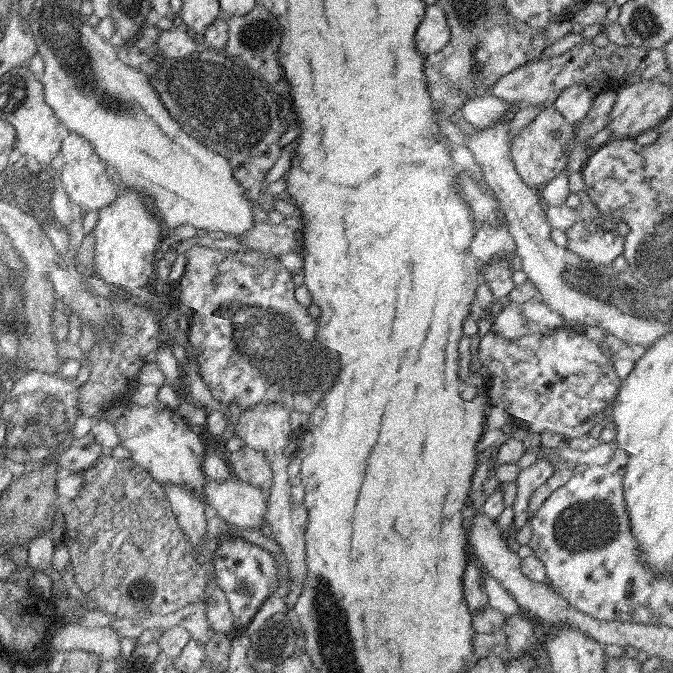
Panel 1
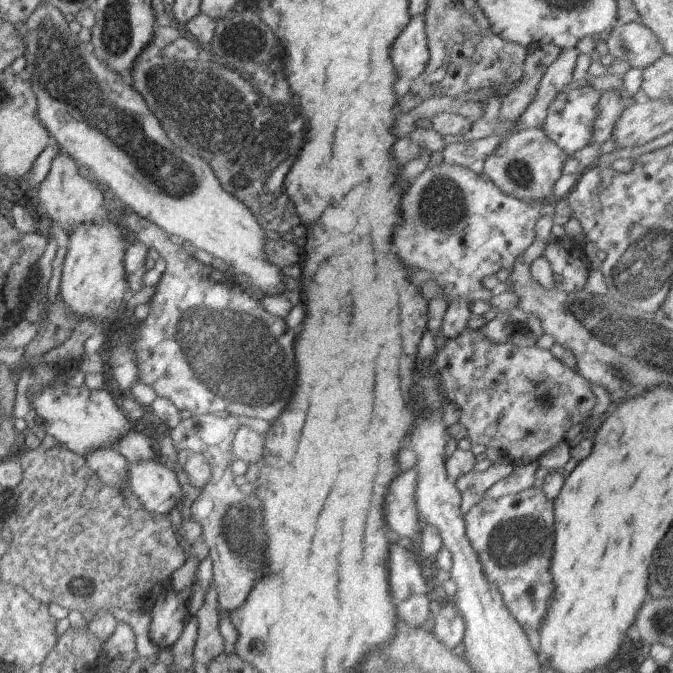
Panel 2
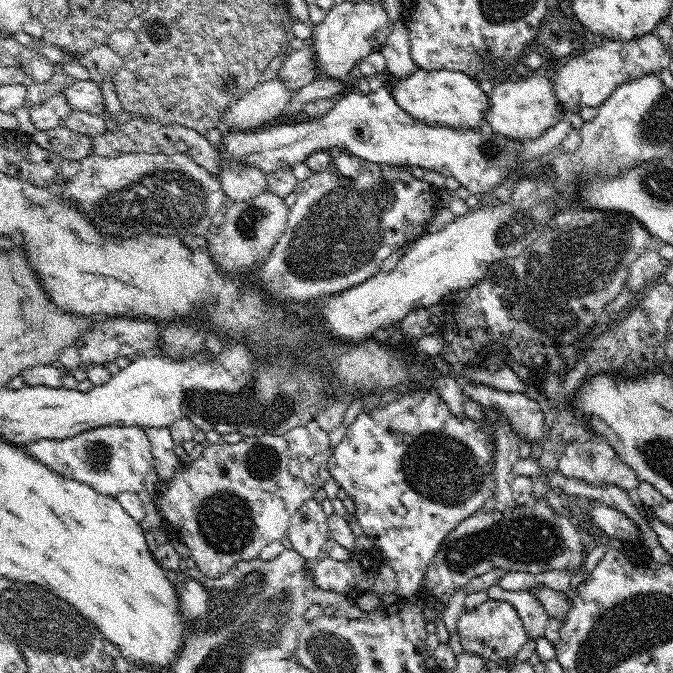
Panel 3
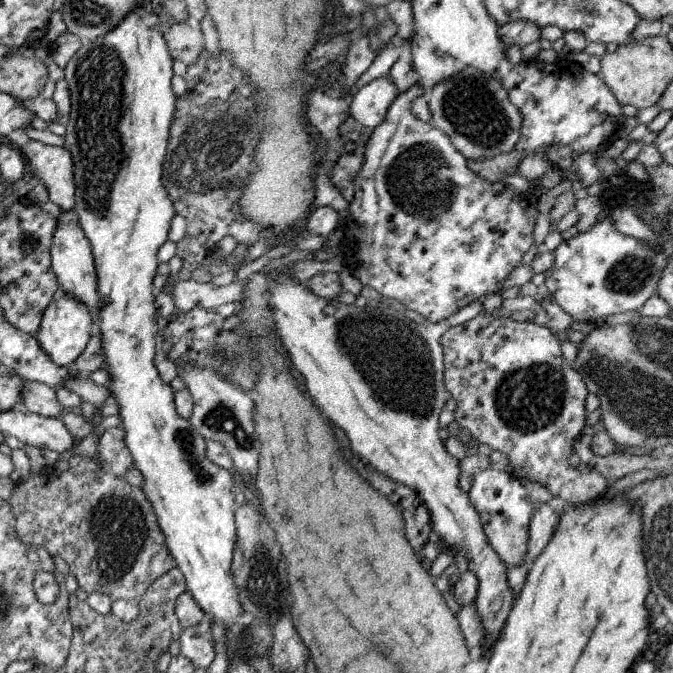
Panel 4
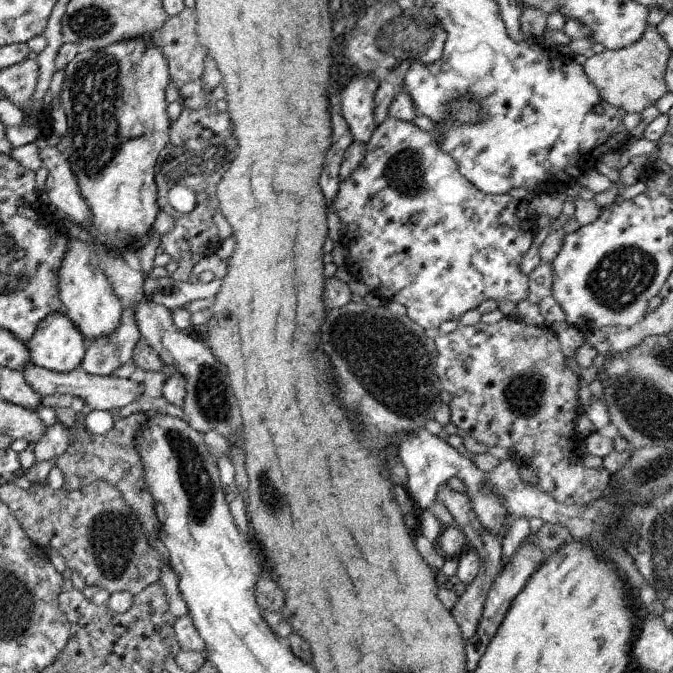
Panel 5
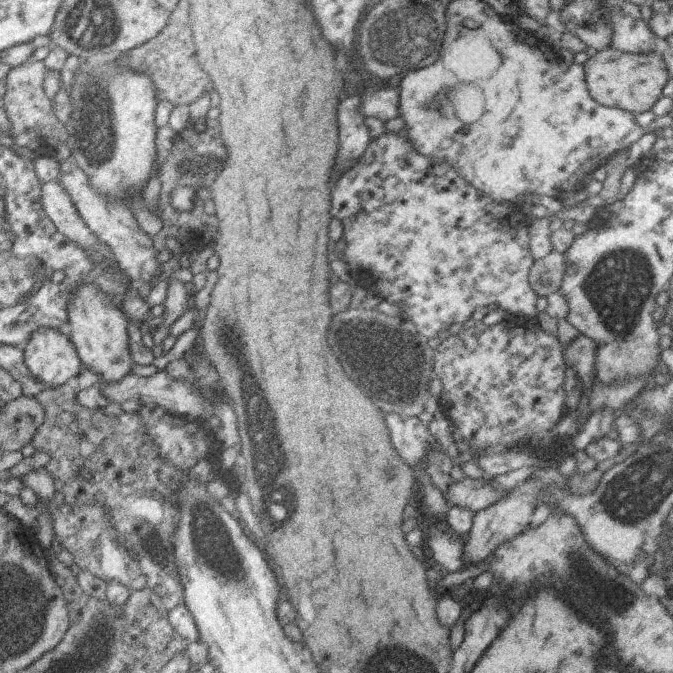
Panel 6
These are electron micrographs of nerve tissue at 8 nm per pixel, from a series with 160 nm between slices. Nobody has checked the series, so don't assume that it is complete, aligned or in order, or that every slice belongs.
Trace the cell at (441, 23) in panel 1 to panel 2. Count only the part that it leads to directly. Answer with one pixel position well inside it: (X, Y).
(409, 52)

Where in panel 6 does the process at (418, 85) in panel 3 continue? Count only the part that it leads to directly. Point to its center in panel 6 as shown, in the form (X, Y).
(50, 356)

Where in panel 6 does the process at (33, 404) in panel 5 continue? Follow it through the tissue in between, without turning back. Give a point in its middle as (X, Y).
(2, 385)

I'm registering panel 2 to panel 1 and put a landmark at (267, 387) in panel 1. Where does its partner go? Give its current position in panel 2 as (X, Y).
(214, 386)

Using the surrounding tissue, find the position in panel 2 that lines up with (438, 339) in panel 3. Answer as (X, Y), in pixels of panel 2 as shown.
(314, 238)

